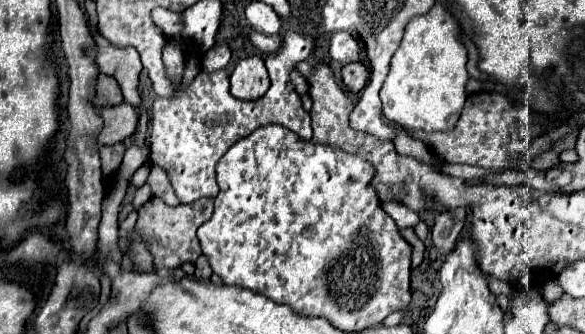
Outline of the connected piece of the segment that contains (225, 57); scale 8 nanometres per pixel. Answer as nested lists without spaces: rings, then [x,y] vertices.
[[[215,44],[211,50],[207,50],[207,54],[203,56],[201,60],[201,66],[203,70],[207,72],[215,72],[215,70],[221,70],[229,64],[231,60],[231,50],[227,44]]]

